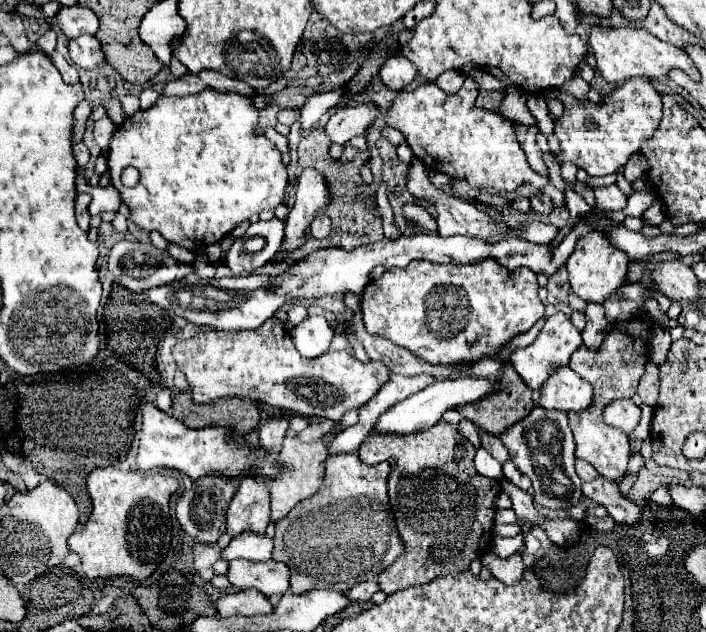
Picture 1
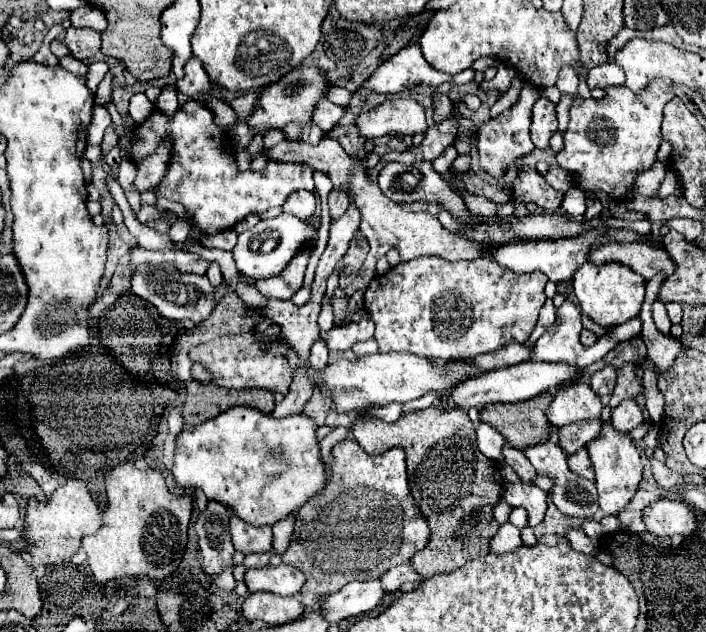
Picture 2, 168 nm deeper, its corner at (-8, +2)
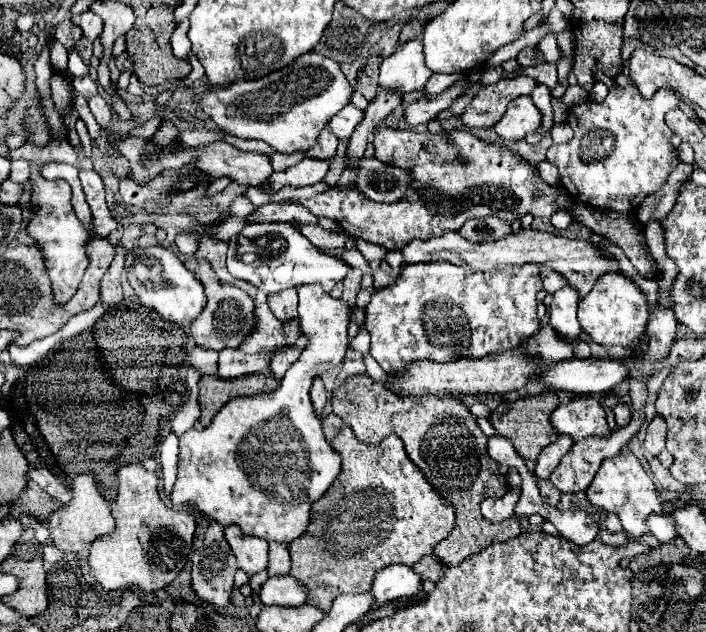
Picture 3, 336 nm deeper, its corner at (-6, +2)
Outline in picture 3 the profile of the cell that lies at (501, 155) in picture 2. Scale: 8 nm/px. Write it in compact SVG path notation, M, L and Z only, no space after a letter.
M520 96L510 104L506 116L494 126L502 140L522 140L526 134L542 126L542 112L532 104L530 96Z

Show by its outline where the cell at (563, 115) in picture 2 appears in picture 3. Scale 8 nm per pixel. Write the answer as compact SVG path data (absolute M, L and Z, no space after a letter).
M560 56L560 60L556 62L556 70L558 70L558 82L560 82L560 84L566 84L566 76L568 76L570 70L572 70L572 62L570 62L570 58Z

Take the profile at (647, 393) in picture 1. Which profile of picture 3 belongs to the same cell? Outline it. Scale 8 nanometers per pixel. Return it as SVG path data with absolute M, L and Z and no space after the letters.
M656 416L650 424L648 424L648 434L646 434L646 440L644 440L644 450L648 450L650 454L658 456L662 450L664 450L664 444L666 444L666 422Z

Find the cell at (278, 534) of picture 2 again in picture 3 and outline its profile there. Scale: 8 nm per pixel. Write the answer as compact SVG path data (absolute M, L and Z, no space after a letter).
M270 542L270 564L268 576L286 576L290 574L290 554L286 544Z

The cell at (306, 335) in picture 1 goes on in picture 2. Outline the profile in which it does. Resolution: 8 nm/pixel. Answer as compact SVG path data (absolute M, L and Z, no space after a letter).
M318 338L310 348L310 364L316 370L320 370L320 368L324 368L328 364L328 346L326 346L326 342L322 338Z

